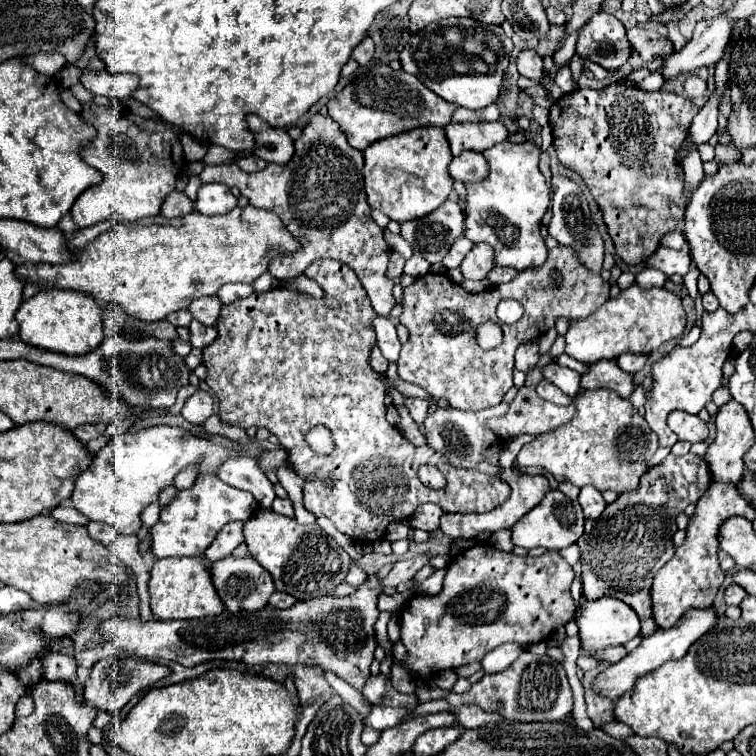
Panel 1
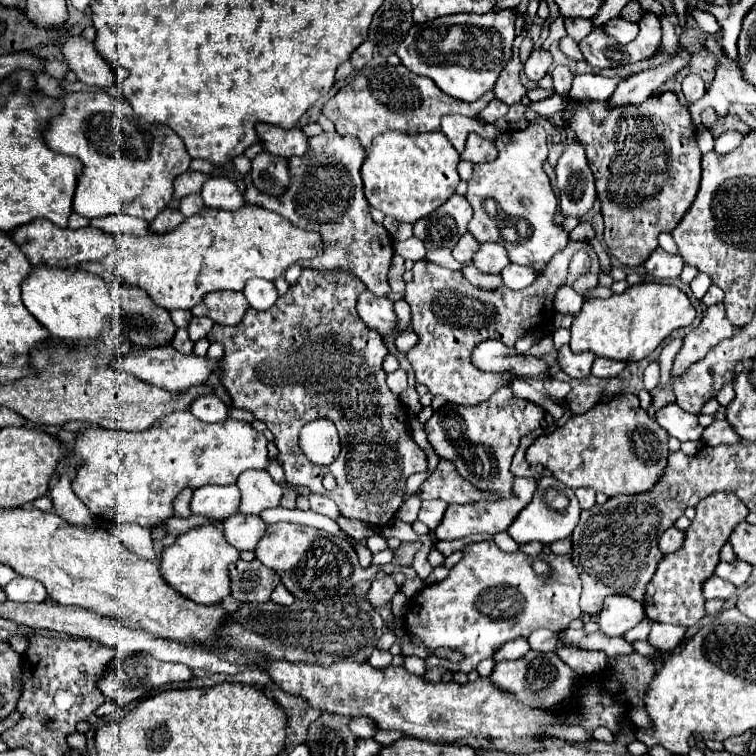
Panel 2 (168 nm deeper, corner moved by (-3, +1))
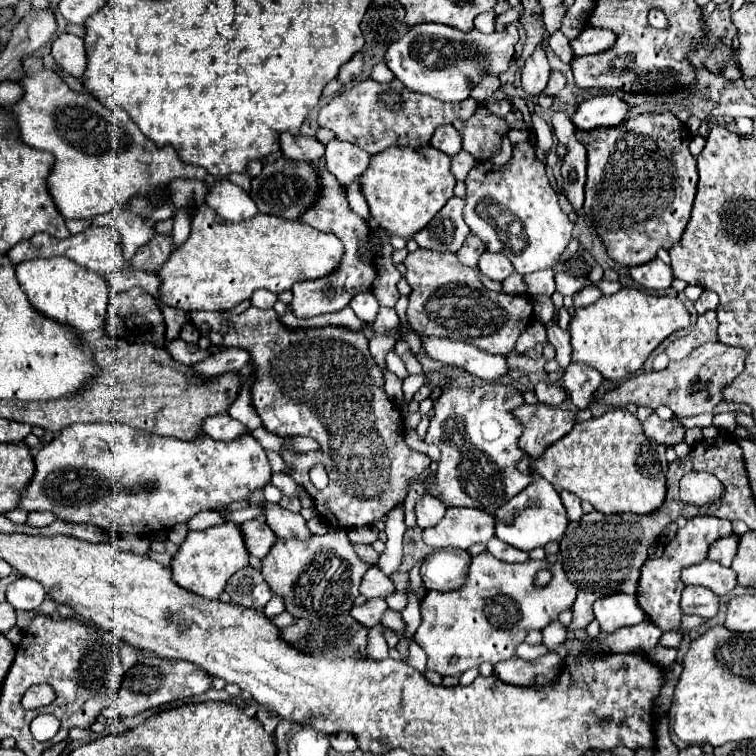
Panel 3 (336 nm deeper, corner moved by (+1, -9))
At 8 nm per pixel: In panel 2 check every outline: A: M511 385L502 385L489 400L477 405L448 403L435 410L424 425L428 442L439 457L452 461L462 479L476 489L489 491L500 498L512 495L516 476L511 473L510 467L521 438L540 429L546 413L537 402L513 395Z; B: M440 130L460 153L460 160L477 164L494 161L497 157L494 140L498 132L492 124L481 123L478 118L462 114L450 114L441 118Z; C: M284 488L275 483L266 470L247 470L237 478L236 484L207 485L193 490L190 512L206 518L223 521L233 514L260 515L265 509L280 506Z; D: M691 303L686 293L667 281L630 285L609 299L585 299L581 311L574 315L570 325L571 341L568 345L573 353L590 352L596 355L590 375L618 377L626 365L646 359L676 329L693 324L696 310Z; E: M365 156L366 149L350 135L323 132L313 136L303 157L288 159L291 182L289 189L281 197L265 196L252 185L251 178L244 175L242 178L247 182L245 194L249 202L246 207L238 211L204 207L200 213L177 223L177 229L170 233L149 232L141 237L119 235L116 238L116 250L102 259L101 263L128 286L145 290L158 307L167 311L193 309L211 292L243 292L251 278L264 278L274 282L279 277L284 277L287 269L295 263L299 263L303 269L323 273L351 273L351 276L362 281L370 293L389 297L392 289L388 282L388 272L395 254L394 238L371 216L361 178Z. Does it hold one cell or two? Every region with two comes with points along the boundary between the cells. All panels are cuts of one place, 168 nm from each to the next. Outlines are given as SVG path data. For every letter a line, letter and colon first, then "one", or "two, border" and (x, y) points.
A: one
B: two, border (493, 140), (471, 131), (466, 137), (465, 146), (460, 154)
C: two, border (236, 484), (239, 490), (239, 506), (236, 512)
D: two, border (596, 357), (603, 356), (615, 360), (623, 360), (628, 363)
E: two, border (249, 203), (273, 210), (295, 225), (315, 230), (320, 235), (322, 252), (297, 262)

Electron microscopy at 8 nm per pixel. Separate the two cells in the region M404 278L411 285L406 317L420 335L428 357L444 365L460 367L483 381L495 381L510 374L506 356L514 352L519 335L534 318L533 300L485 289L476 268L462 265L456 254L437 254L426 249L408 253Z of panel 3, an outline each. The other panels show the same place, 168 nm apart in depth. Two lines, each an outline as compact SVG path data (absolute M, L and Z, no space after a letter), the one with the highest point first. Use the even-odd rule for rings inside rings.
M426 249L408 253L404 278L411 285L406 317L411 328L424 338L461 340L494 355L514 352L519 335L534 318L533 300L485 289L476 268L462 265L456 254L437 254Z
M424 336L420 339L428 357L444 365L460 367L477 379L495 381L511 373L508 358L504 355L494 355L461 340Z

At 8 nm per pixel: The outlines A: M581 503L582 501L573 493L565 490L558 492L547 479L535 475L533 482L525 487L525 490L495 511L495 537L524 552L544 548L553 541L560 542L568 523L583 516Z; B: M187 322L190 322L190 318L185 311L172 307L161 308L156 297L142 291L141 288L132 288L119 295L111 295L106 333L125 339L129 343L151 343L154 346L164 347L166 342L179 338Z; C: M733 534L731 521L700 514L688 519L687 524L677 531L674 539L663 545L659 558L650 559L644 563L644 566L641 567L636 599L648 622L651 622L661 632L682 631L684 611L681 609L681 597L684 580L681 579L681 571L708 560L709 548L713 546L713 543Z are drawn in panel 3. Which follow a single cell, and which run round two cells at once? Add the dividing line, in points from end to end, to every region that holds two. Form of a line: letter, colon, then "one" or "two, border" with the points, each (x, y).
A: two, border (559, 492), (560, 501), (566, 511), (566, 516), (570, 520)
B: two, border (162, 308), (161, 314), (165, 326), (164, 337), (166, 341)
C: one

